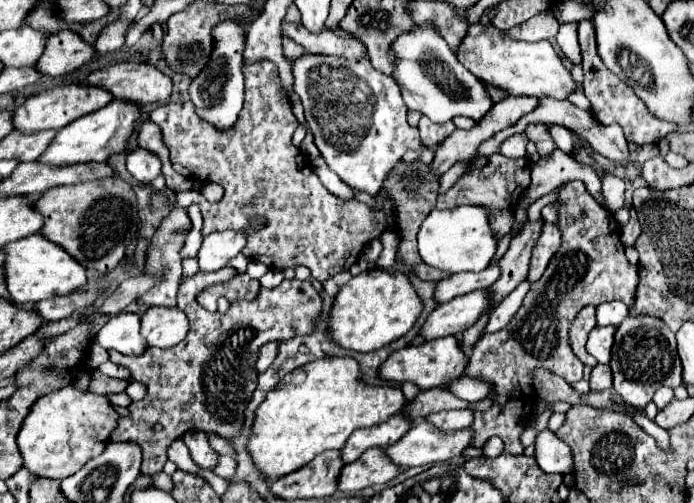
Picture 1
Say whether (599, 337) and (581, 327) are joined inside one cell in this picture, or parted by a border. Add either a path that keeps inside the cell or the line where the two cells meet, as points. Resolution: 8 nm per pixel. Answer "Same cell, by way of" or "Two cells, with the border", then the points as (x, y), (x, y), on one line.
Two cells, with the border (597, 325), (590, 332), (587, 341), (587, 351), (594, 358), (596, 358), (596, 360), (599, 363)

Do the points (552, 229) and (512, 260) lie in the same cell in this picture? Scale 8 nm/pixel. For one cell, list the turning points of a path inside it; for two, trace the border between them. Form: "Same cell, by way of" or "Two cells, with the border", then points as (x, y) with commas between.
Two cells, with the border (527, 279), (529, 274), (532, 250), (534, 249), (534, 246), (536, 245), (538, 238), (540, 238), (540, 236), (542, 235), (542, 230), (545, 223)

